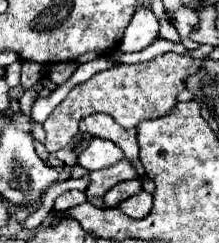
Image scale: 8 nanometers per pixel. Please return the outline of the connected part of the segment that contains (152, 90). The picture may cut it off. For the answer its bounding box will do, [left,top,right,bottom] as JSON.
[43,52,203,152]

